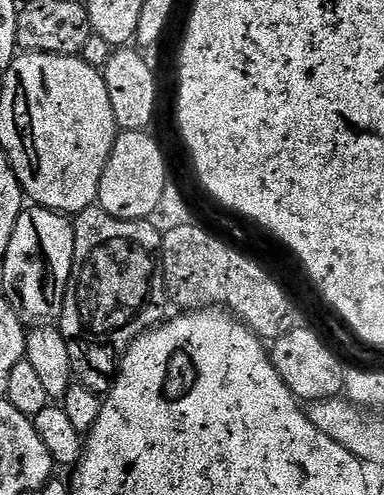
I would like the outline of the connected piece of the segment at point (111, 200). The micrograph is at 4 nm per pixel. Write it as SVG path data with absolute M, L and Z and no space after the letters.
M120 131L109 160L100 176L98 207L117 220L145 220L154 217L167 192L167 160L163 148L150 131Z

